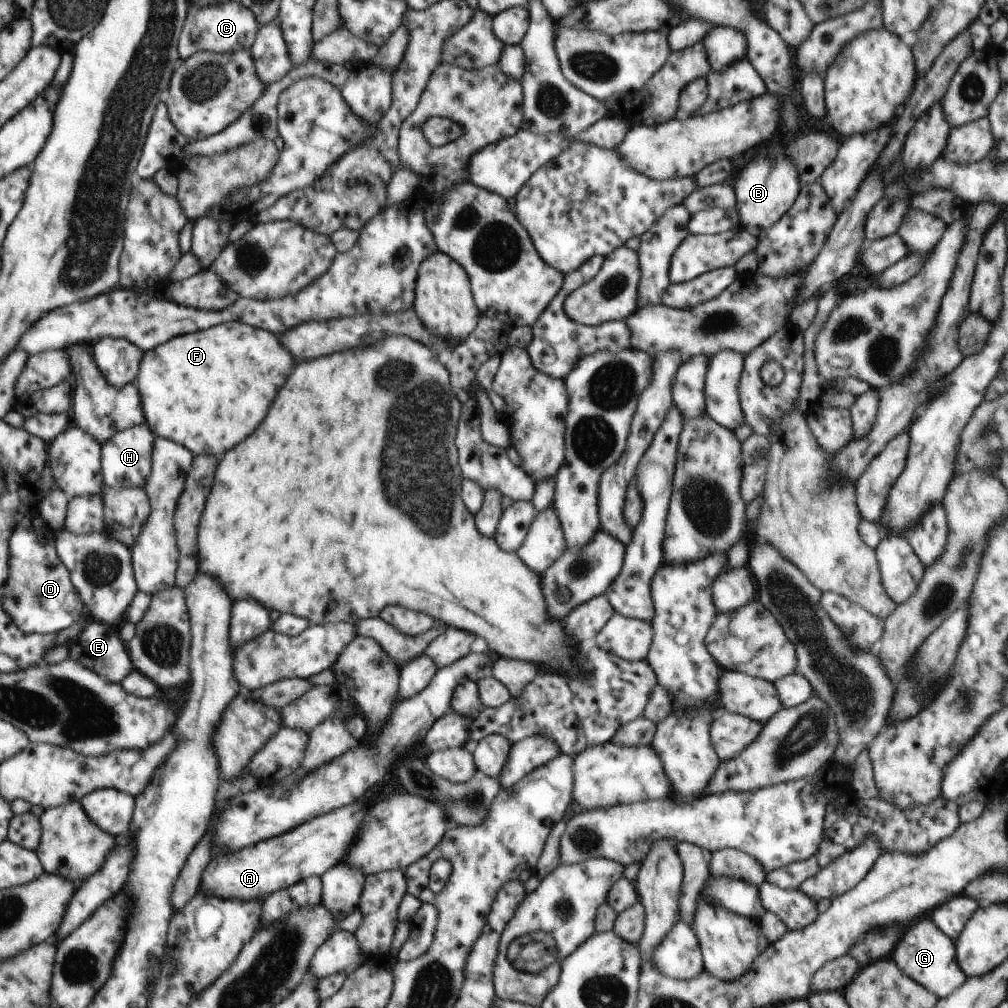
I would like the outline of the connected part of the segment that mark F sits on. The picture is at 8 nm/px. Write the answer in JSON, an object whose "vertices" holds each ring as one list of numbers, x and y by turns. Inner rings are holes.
{"vertices":[[226,322,202,332,178,336,156,350,145,351,135,385,139,390,146,422,154,436,178,440,198,454,224,454,250,436,266,418,278,390,286,384,294,360,286,348,280,348,278,336,240,322]]}

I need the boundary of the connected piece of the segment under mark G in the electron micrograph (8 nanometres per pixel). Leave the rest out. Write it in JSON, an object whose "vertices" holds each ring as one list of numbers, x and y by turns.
{"vertices":[[920,920,912,928,908,928,904,938,896,944,892,958,906,976,910,976,912,980,933,992,938,998,950,996,968,980,958,964,955,941,946,936,944,932,940,932,936,924,930,920]]}

